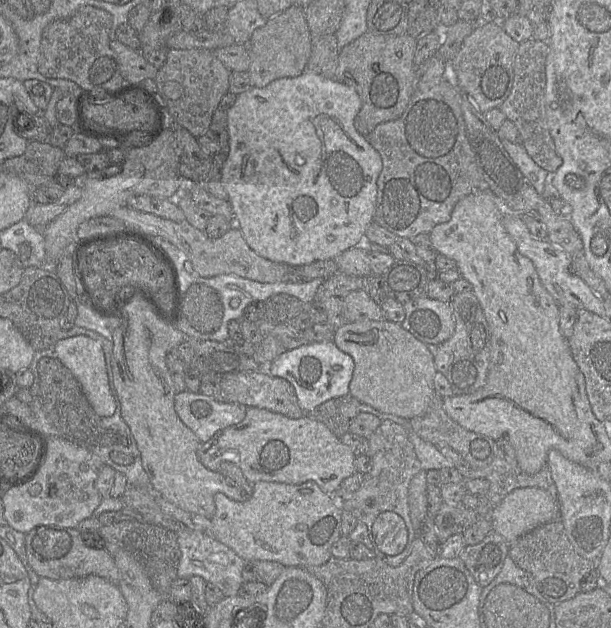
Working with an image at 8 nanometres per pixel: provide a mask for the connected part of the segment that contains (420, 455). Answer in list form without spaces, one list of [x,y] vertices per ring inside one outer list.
[[[361,403],[360,411],[373,414],[381,420],[390,420],[405,428],[408,436],[414,445],[417,458],[421,464],[421,470],[428,471],[430,469],[440,470],[442,468],[455,467],[454,463],[448,460],[433,444],[423,440],[413,430],[408,419],[396,416],[394,414],[383,413],[368,404]]]

